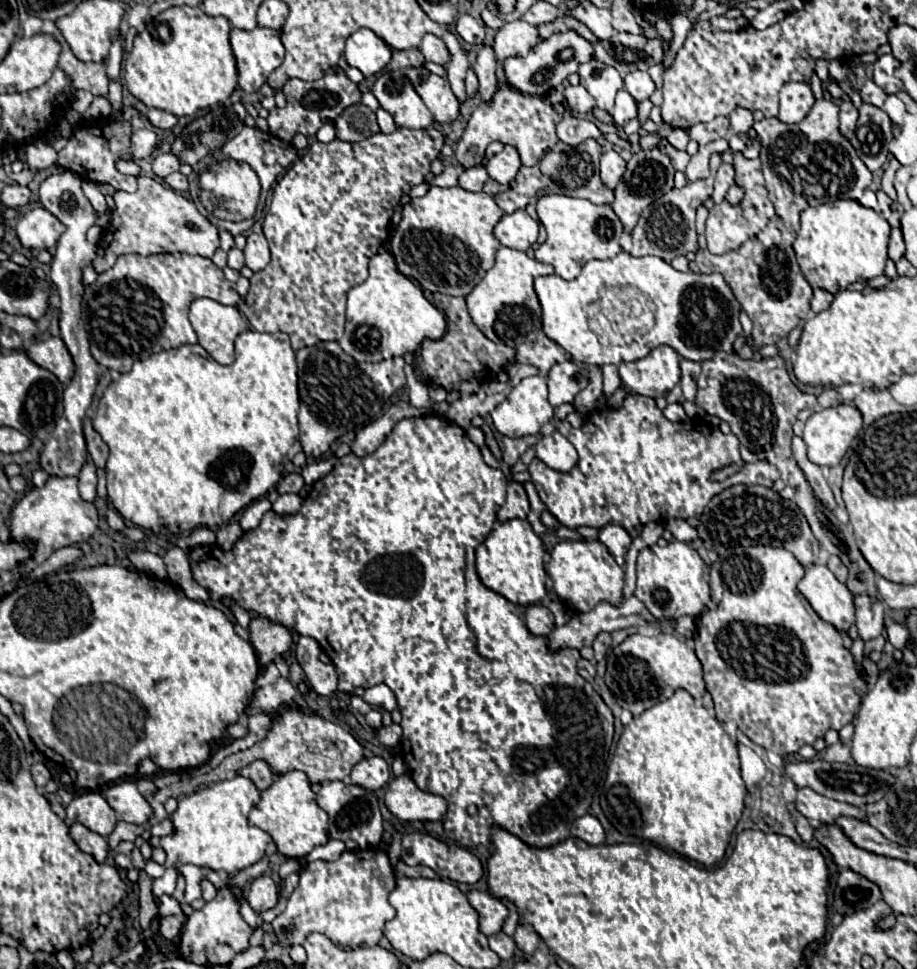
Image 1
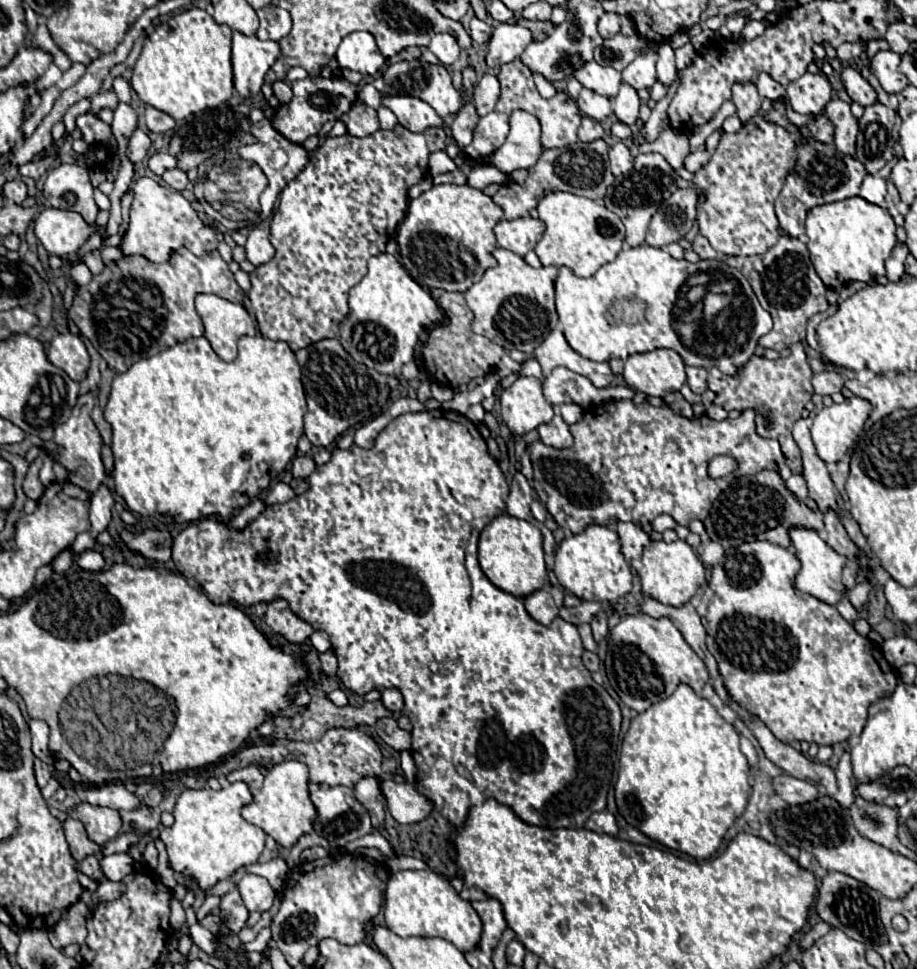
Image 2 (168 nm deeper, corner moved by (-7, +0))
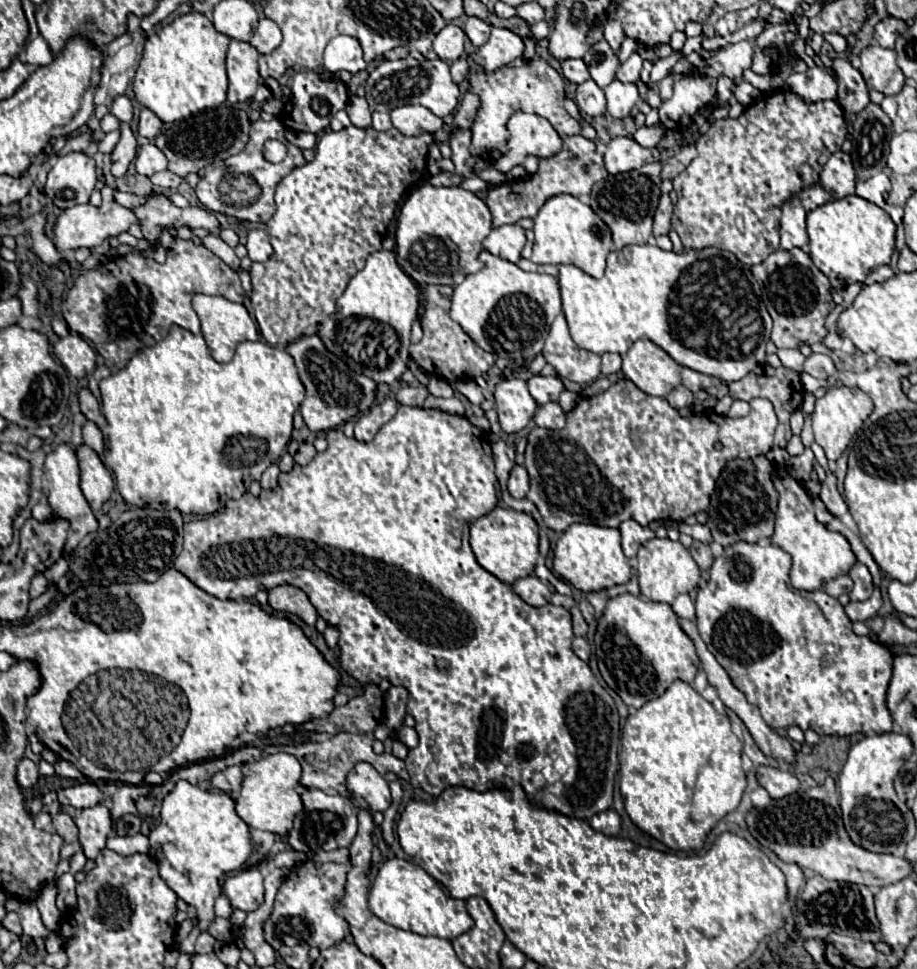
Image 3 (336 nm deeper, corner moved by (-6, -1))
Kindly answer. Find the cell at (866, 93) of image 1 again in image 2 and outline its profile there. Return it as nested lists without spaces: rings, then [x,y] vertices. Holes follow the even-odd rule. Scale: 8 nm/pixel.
[[[851,66],[843,68],[841,82],[843,82],[843,86],[845,86],[845,90],[847,90],[847,94],[851,96],[853,102],[857,102],[861,106],[871,106],[871,104],[877,102],[875,90],[855,68],[851,68]]]

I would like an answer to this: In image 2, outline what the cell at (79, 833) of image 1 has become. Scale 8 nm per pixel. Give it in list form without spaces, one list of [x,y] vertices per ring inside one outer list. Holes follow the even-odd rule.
[[[65,818],[61,824],[63,824],[63,830],[65,830],[67,842],[69,842],[71,856],[73,856],[77,862],[81,862],[85,856],[95,854],[95,852],[101,850],[101,846],[97,846],[95,842],[89,840],[83,822],[79,822],[79,820],[75,820],[75,818]]]

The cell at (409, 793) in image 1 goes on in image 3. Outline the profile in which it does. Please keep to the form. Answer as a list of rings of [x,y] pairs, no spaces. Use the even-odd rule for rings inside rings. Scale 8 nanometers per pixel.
[[[358,763],[358,767],[354,767],[354,771],[346,777],[346,783],[354,797],[362,797],[372,811],[382,813],[392,805],[388,781],[368,763]]]

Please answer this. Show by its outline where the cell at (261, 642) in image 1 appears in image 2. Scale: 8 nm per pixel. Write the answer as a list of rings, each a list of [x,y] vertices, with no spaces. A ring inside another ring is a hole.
[[[275,598],[275,602],[269,604],[267,614],[265,614],[265,624],[275,632],[281,634],[283,638],[287,638],[289,642],[305,642],[311,634],[313,628],[309,622],[303,622],[303,618],[299,618],[287,600],[283,598]]]

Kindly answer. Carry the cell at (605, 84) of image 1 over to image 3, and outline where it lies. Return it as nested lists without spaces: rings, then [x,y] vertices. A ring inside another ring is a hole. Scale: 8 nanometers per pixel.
[[[566,59],[562,61],[562,73],[570,83],[584,83],[590,79],[590,71],[582,59]]]

